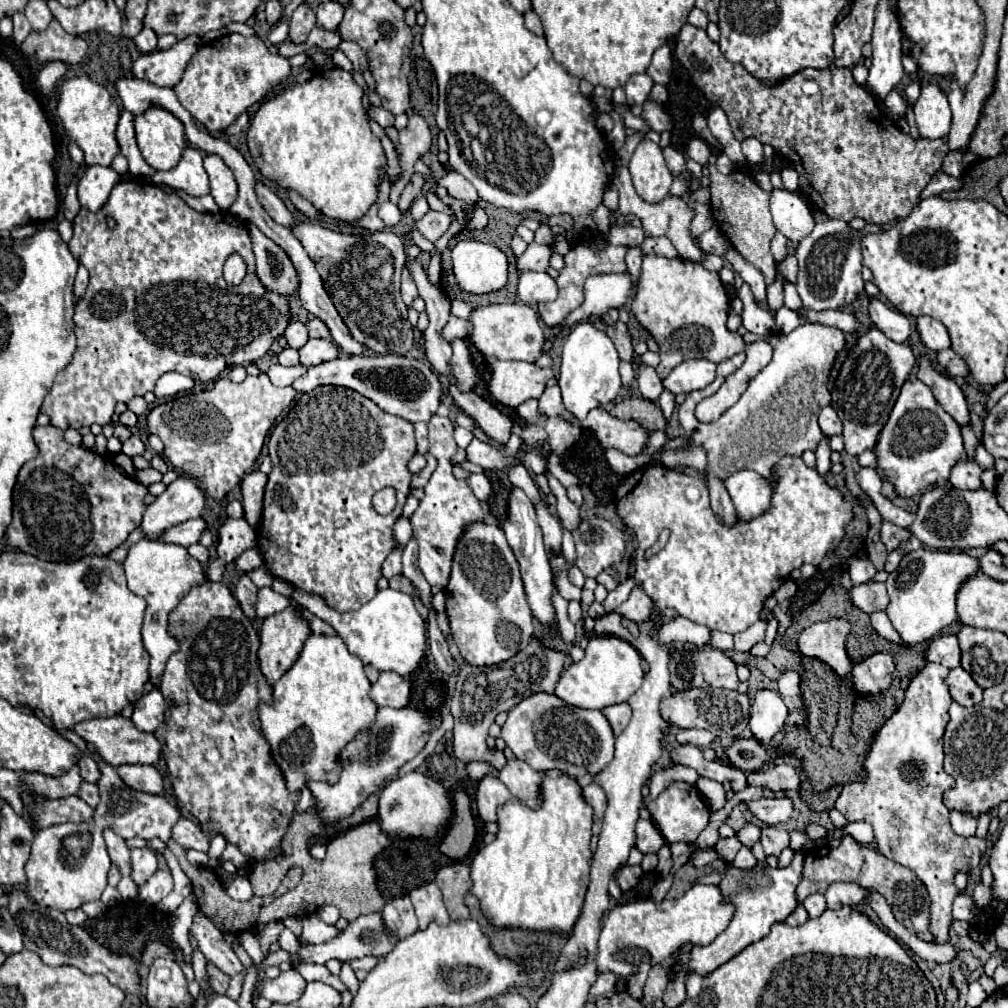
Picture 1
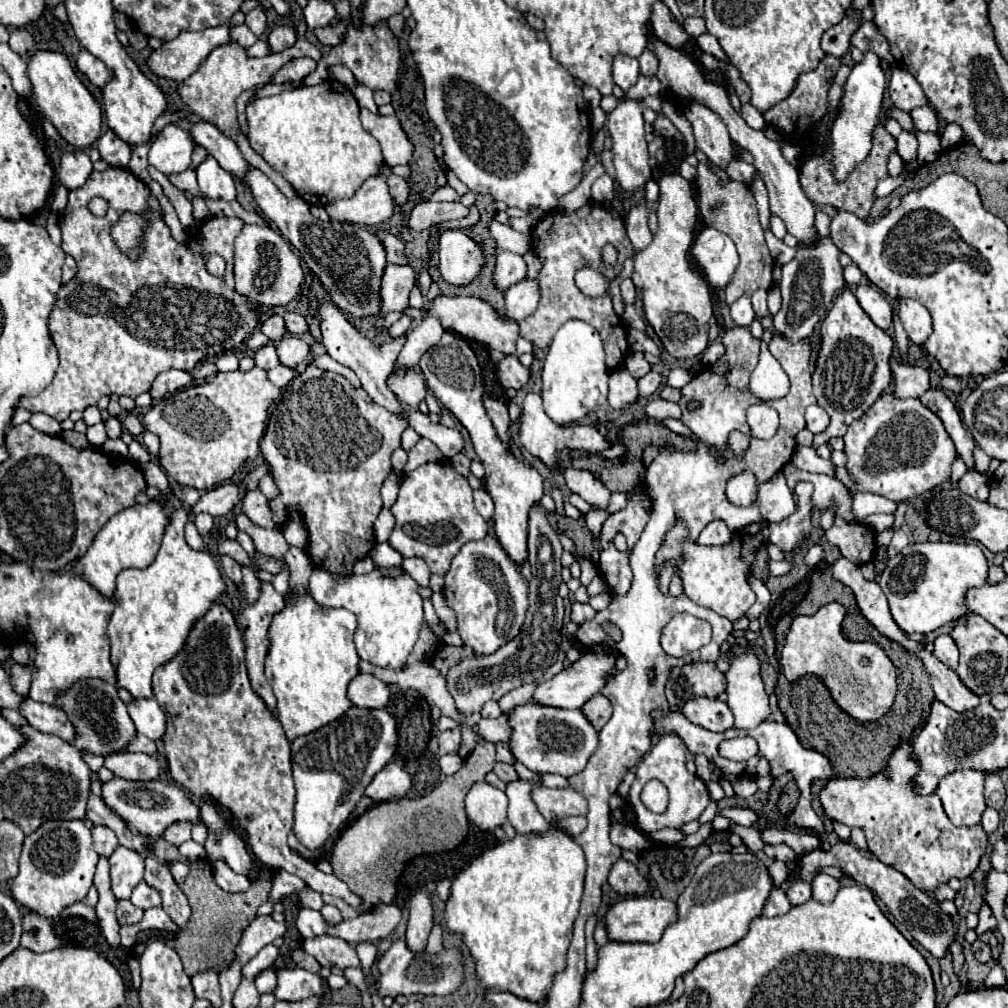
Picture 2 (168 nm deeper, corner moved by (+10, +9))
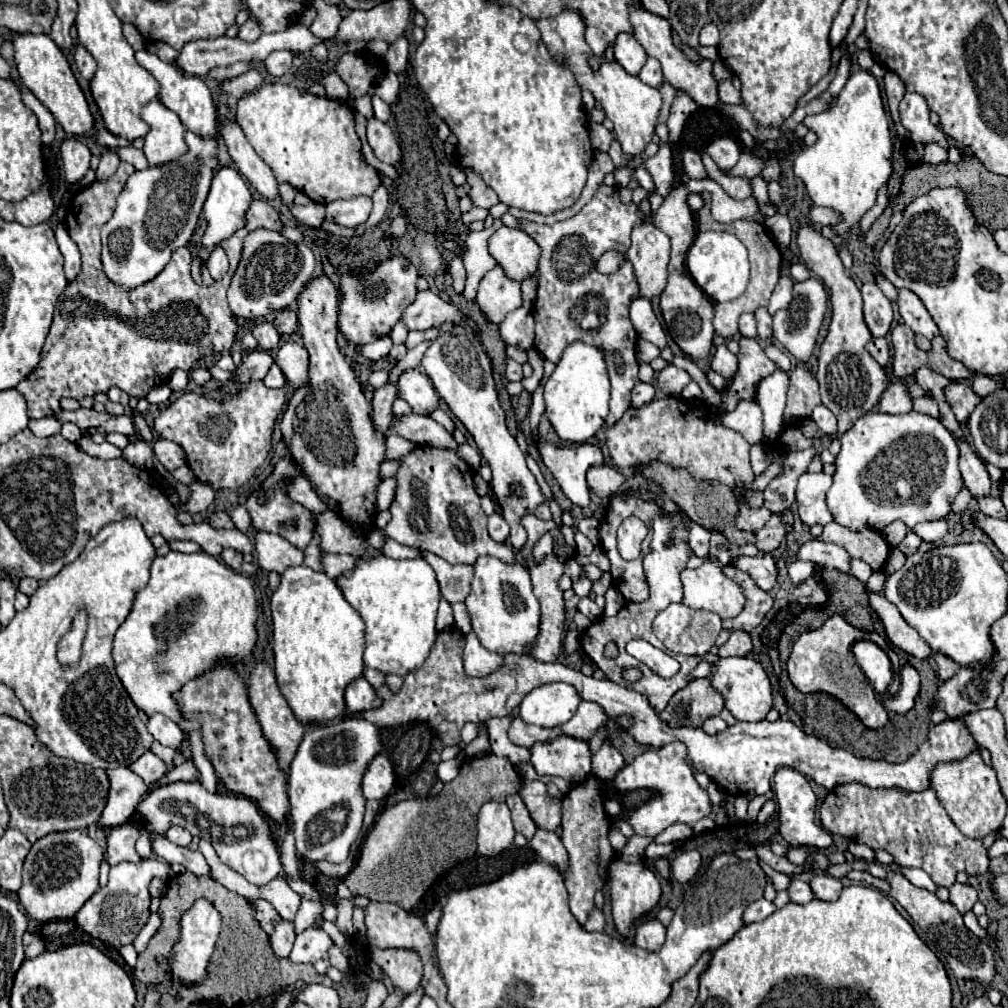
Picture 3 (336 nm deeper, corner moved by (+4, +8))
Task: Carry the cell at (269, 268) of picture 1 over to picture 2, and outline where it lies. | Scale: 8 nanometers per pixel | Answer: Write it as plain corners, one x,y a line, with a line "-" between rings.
246,224
234,244
234,290
260,306
286,306
300,292
304,270
292,246
272,228

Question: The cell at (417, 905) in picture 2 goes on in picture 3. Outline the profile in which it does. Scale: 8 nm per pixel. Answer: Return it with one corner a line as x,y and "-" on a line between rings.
370,949
368,953
374,963
378,963
384,973
390,977
394,987
400,987
404,993
412,993
418,983
420,975
424,973
422,957
410,949

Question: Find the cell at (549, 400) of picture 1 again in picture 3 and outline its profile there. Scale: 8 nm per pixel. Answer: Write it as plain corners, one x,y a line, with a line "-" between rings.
534,441
544,465
556,477
564,495
578,507
588,507
590,489
586,483
588,467
602,465
602,451
598,445
582,443
578,447
562,447
550,441

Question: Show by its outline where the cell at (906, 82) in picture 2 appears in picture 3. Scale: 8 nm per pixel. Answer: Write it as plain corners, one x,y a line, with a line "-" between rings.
914,93
914,103
900,103
900,121
910,131
912,141
938,141
944,149
950,147
946,135
936,125
930,123
930,107
920,93

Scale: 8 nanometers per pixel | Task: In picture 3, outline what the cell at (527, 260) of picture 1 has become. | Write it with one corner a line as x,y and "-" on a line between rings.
496,265
492,271
484,275
478,287
476,301
486,315
488,321
500,325
506,313
518,309
522,305
522,289
520,281
514,281
506,275
506,271

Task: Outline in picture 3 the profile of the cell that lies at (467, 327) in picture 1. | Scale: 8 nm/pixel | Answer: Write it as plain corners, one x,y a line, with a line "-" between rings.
388,383
380,389
374,391
372,397
372,419
376,423
376,427
380,427
380,431
384,431
384,435
388,435
388,427
392,423
392,403
398,395
398,385
396,383

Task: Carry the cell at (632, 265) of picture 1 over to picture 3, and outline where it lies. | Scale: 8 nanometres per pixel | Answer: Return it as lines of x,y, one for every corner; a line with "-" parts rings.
642,295
632,297
630,319
632,319
632,325
640,333
642,339
652,341
660,349
666,347
666,335
664,335
662,325
656,319
656,315
652,311
652,305
650,305
650,301
646,297
642,297

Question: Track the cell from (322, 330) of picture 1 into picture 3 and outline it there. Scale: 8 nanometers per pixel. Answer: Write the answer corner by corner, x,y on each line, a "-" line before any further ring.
286,309
286,311
276,313
276,317
272,319
272,323
276,325
276,329
278,329
282,335
294,335
294,333
300,331
298,315
296,315
292,309

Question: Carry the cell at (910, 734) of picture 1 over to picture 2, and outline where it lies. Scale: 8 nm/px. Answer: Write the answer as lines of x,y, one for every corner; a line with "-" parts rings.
902,742
894,754
888,760
888,766
868,778
868,780
830,780
824,790
820,792
820,804
824,808
824,814
830,820
842,822
850,828
858,826
864,830
866,840
868,840
868,848
870,852
884,864
896,868
898,872
902,872
916,888
924,890
924,892
932,892
938,884
948,882
950,878
958,878
964,880
968,878
980,864
980,858
984,856
988,838
986,832
982,830
982,826
974,826
974,828
958,828
954,826
948,818
946,812
942,808
942,802
935,793
925,796
914,794
914,776
918,772
916,762
910,760
912,754
912,744
910,742

